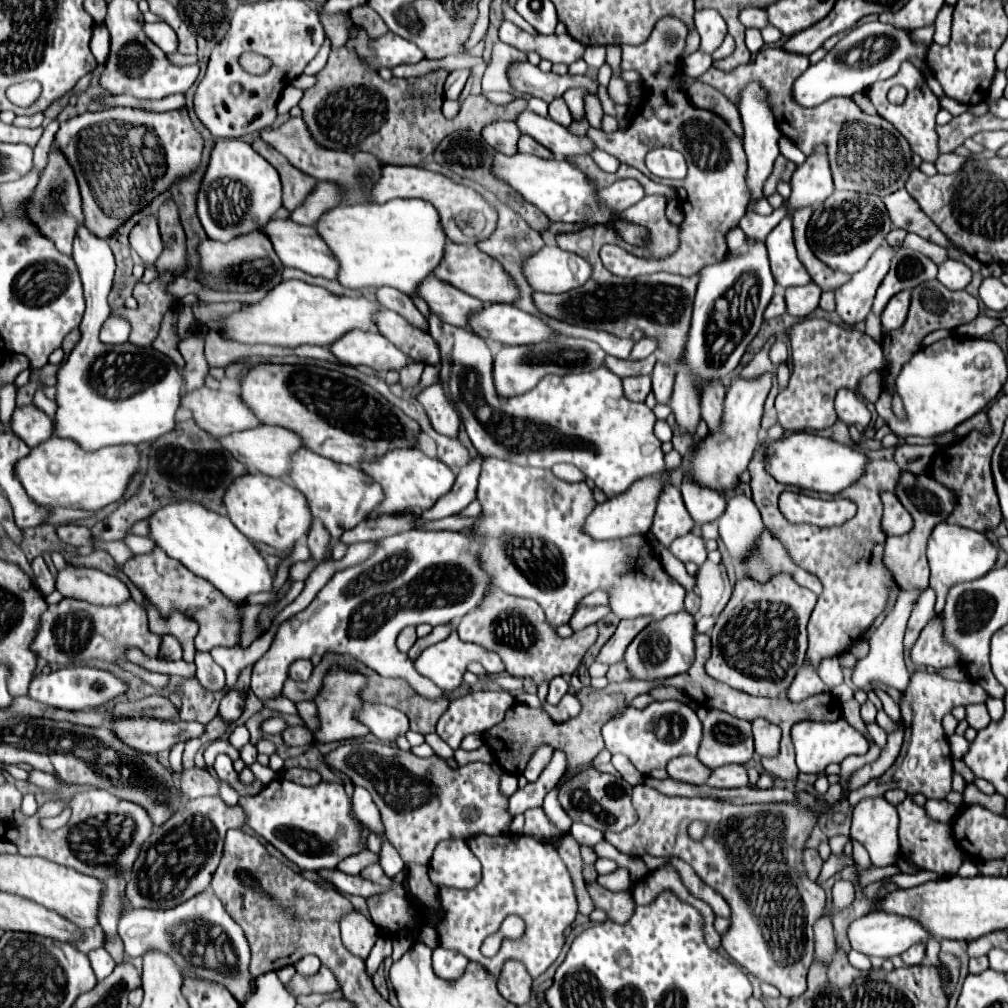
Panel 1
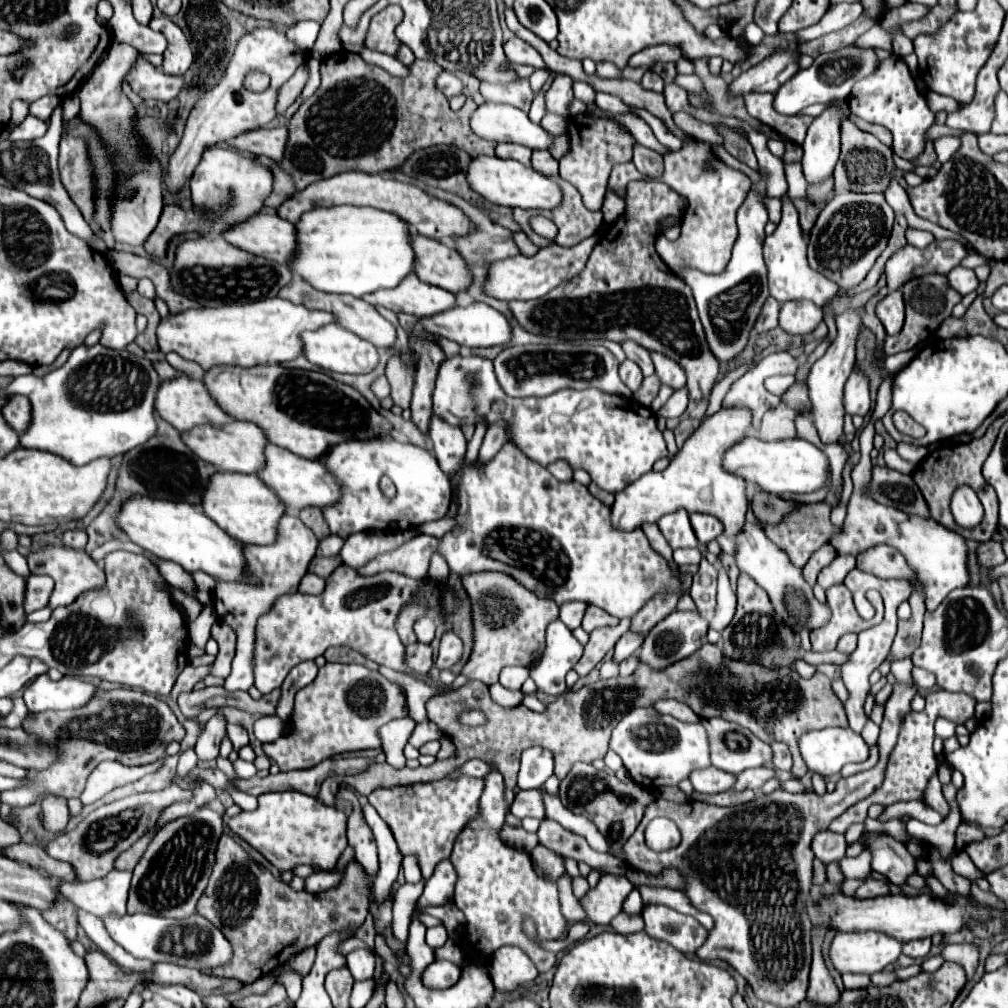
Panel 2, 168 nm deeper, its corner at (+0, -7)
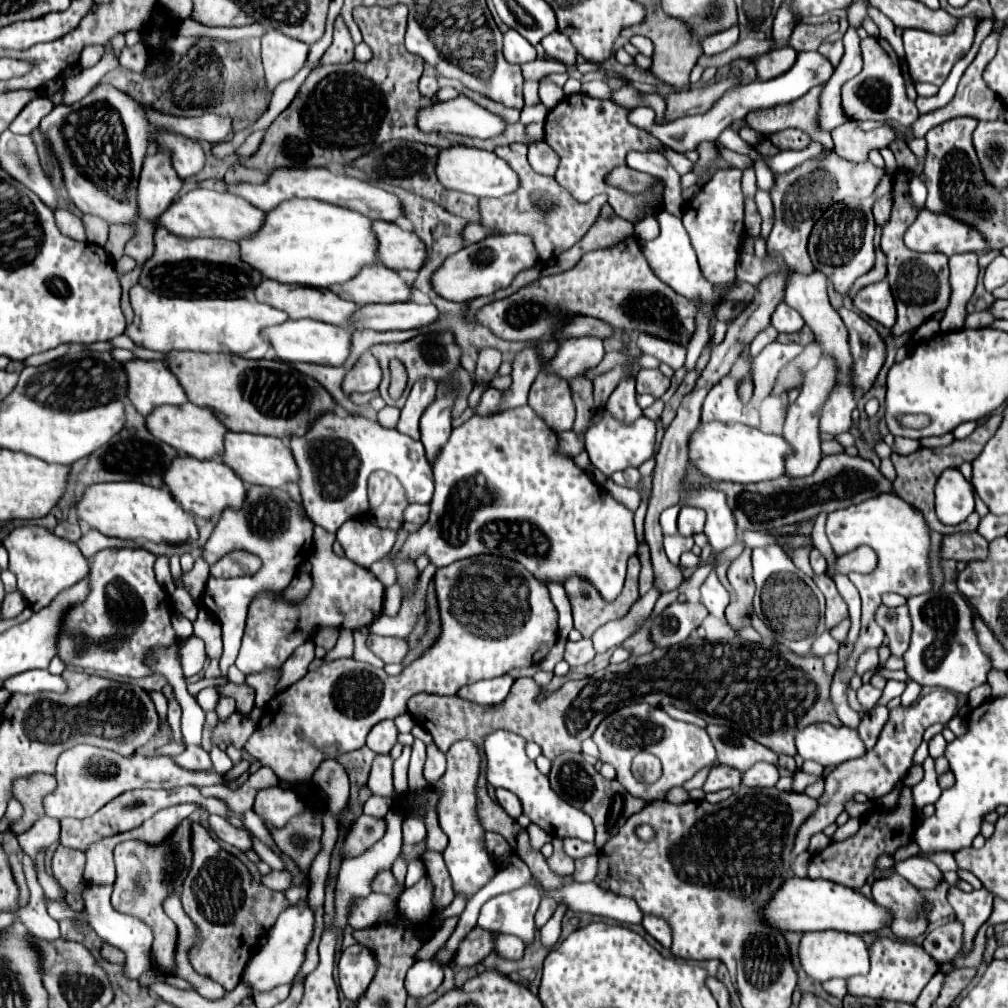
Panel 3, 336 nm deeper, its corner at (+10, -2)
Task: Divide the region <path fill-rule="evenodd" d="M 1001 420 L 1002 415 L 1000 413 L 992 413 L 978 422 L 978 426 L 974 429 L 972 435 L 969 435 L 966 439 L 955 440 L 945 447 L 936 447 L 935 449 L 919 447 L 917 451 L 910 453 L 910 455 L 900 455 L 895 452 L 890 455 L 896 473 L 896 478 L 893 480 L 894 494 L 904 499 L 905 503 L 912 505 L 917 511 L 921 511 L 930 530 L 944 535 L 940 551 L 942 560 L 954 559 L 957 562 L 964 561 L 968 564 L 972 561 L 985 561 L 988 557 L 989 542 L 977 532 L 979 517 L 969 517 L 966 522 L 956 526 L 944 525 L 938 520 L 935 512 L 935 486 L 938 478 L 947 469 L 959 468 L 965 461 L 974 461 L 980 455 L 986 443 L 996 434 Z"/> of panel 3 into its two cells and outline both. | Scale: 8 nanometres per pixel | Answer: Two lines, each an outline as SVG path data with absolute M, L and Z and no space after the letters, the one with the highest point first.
M992 413L978 422L978 426L974 429L972 435L969 435L966 439L955 440L945 447L936 447L935 449L919 447L917 451L910 453L910 455L900 455L895 452L890 455L890 460L892 460L896 473L896 478L893 480L893 486L895 487L894 494L904 499L905 503L912 505L917 511L921 511L930 530L944 536L961 532L977 532L980 521L980 518L977 516L969 517L966 522L962 522L956 526L944 525L944 523L938 520L935 512L935 486L938 478L947 469L959 468L965 461L974 461L980 455L986 443L996 434L1001 420L1002 415L1000 413Z
M961 532L944 536L941 545L941 559L964 561L985 561L989 554L989 542L978 532Z

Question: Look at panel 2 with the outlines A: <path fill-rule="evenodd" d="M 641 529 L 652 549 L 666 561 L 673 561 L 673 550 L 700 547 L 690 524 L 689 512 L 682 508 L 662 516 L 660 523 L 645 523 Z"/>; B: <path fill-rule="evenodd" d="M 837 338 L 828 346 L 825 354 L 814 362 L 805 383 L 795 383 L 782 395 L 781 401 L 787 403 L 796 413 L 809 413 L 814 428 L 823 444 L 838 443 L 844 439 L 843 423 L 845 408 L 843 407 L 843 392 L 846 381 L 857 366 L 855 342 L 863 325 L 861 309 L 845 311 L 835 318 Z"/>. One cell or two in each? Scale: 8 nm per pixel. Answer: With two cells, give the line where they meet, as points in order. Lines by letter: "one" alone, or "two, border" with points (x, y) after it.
A: two, border (660, 523), (661, 534), (673, 549)
B: two, border (806, 382), (807, 397), (809, 412)

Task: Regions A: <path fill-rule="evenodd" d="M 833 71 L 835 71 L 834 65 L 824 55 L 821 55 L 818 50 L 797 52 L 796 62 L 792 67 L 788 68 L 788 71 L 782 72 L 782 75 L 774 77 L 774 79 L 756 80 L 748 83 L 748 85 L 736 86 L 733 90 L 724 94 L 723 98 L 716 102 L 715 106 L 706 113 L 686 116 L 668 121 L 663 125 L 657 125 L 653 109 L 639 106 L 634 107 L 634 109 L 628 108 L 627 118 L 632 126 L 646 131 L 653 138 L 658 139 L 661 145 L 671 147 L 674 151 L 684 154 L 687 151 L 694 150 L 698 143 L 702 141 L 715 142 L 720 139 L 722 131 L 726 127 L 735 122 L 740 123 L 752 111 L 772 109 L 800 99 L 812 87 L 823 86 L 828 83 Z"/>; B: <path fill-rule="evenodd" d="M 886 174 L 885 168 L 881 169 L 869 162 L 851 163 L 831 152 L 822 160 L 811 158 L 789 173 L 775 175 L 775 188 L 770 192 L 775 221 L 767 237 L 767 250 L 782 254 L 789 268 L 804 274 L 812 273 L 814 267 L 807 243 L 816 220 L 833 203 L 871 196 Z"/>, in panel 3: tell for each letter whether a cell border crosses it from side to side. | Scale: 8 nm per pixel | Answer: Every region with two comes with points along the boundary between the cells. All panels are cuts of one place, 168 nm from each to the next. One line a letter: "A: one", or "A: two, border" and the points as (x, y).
A: one
B: one

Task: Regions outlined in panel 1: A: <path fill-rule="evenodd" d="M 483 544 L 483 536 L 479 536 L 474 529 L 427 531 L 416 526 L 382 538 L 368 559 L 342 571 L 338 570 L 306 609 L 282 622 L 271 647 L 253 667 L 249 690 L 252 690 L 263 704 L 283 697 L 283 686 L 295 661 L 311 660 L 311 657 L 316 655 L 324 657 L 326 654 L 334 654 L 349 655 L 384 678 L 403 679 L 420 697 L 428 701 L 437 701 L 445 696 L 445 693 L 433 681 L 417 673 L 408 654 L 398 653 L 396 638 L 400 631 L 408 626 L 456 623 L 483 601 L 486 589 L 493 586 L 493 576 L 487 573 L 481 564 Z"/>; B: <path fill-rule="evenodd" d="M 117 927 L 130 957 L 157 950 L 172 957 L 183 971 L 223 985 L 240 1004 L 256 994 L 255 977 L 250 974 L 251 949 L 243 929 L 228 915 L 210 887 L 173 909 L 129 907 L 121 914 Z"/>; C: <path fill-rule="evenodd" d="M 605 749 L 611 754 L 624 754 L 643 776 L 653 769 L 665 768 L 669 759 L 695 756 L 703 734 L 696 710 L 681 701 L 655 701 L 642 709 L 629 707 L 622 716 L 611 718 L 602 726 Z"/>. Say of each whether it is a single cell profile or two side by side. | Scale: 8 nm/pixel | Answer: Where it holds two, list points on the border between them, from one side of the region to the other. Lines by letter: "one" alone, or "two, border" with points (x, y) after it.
A: one
B: one
C: one

